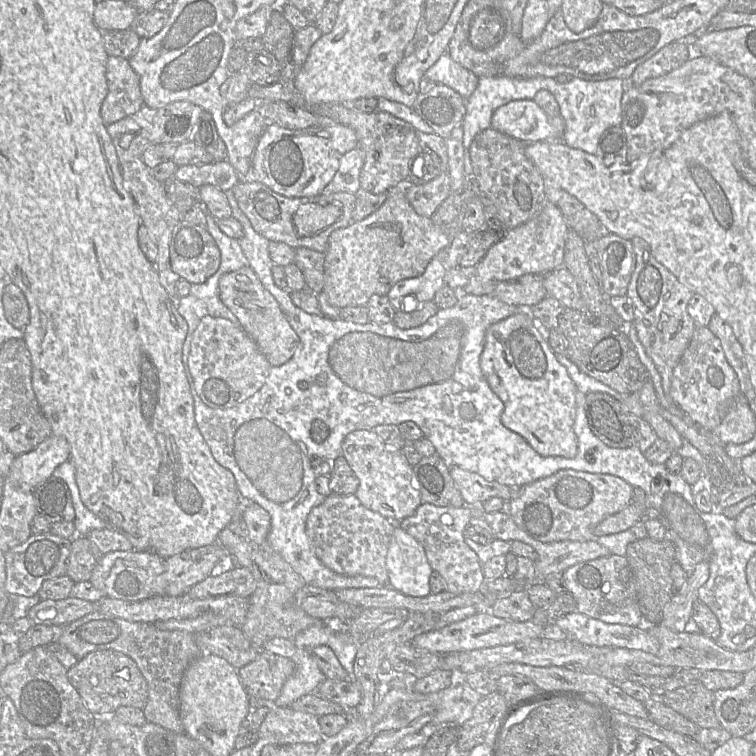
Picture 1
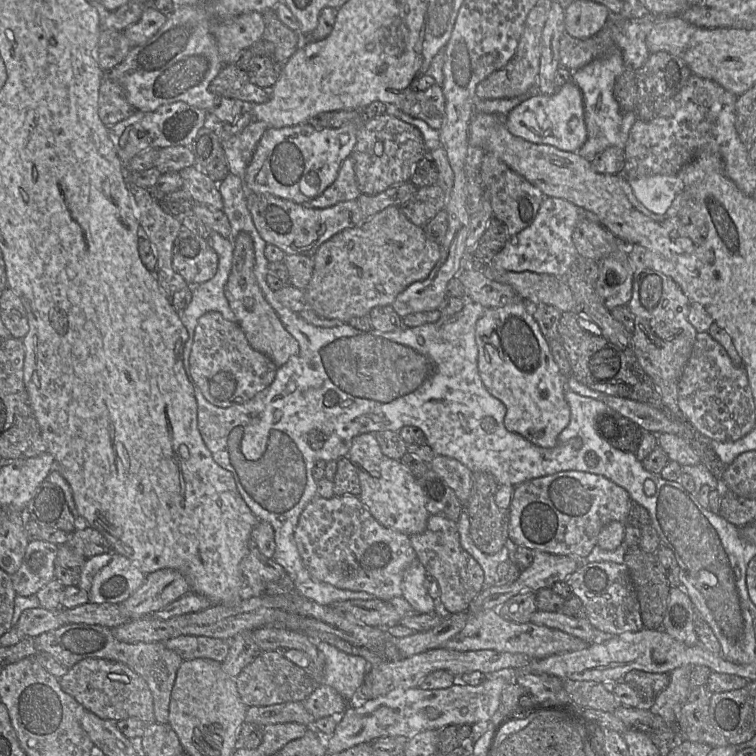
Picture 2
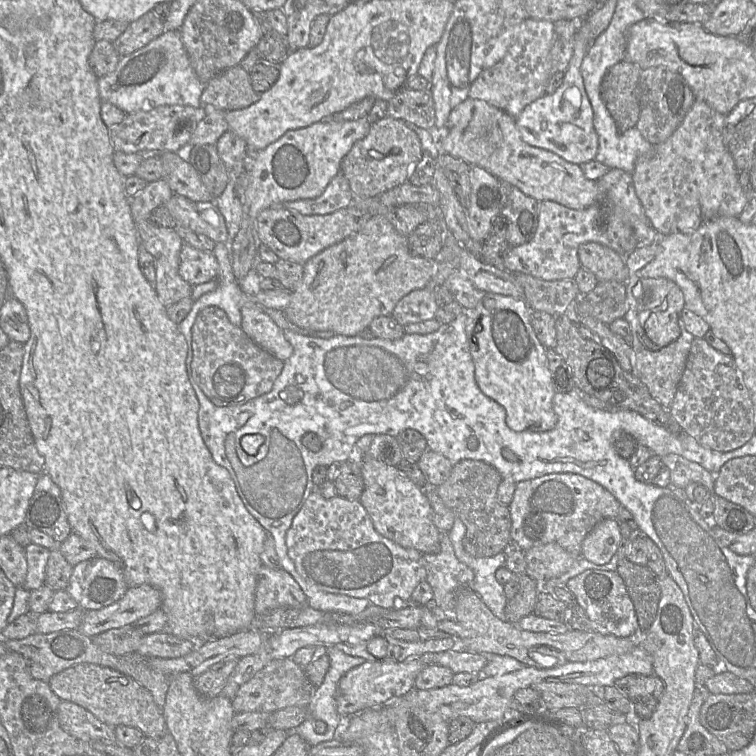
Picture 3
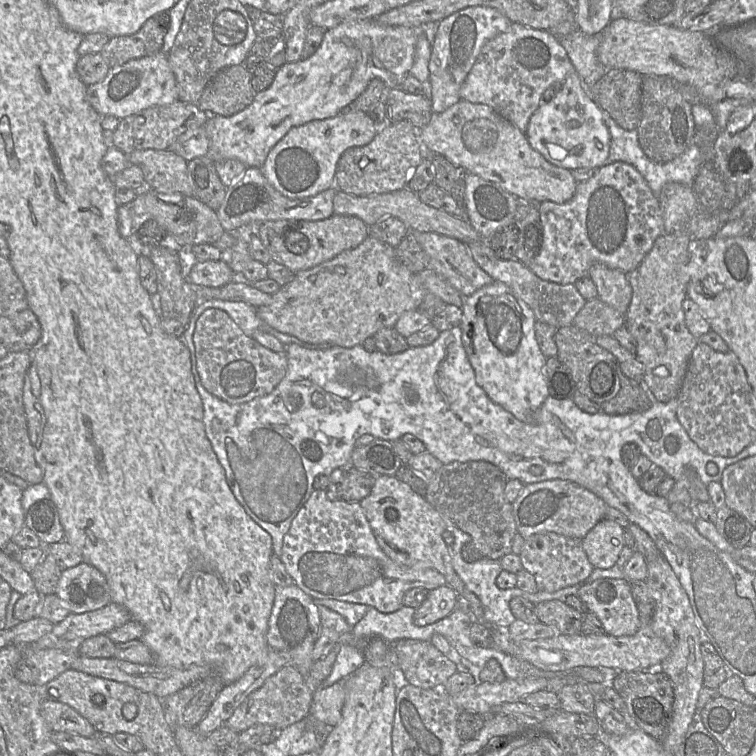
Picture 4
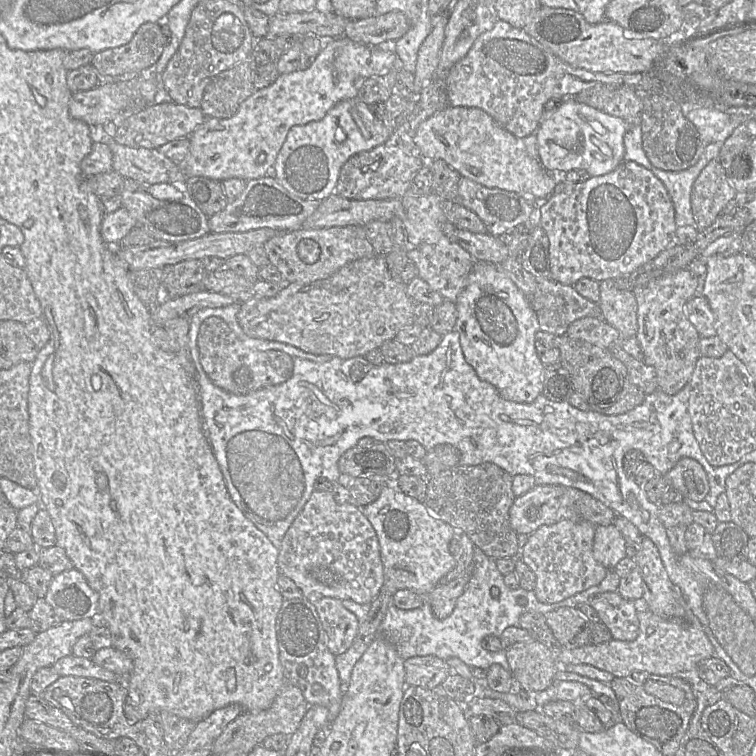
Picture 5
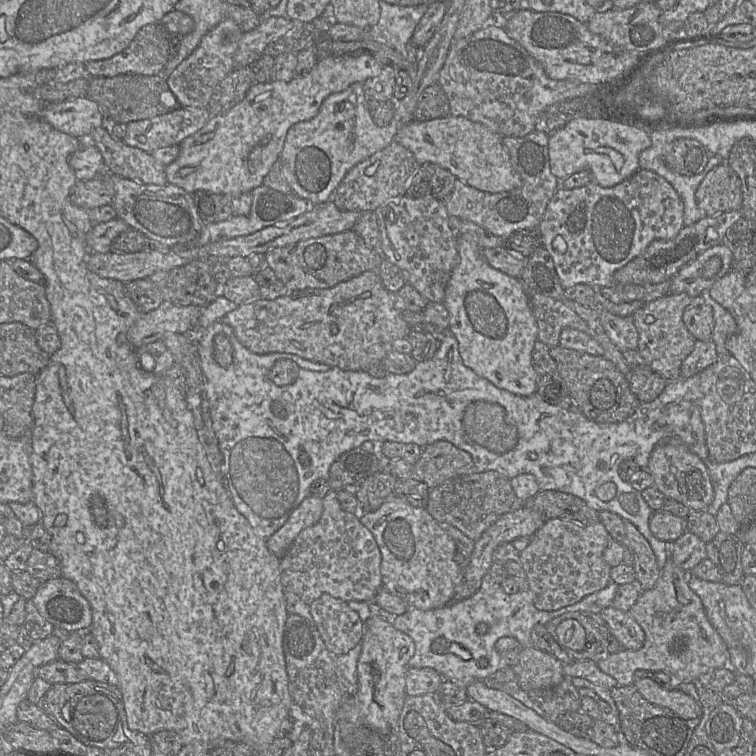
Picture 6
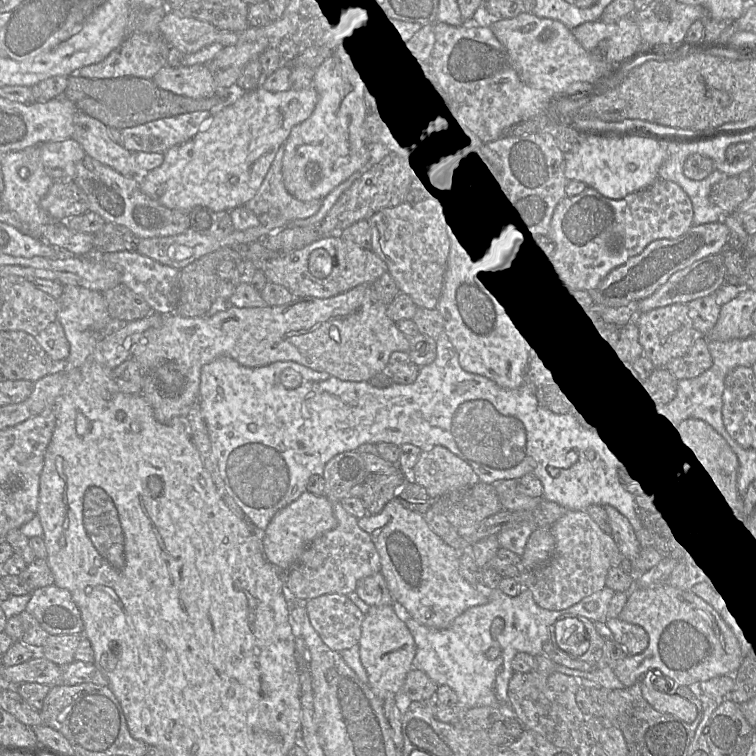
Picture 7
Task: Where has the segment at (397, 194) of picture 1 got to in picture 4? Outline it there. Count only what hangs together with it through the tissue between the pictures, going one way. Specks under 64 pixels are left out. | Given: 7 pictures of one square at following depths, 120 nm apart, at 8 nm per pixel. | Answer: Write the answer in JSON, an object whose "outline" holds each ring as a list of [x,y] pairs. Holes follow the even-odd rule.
{"outline":[[[369,235],[356,248],[343,251],[334,258],[313,268],[295,273],[294,278],[289,283],[280,287],[278,292],[272,295],[270,303],[257,307],[256,312],[258,317],[271,328],[279,332],[294,336],[303,342],[313,344],[314,346],[340,346],[351,348],[356,345],[362,345],[366,338],[373,337],[375,333],[381,328],[394,327],[397,320],[404,312],[417,310],[426,294],[427,291],[424,288],[418,273],[411,272],[397,259],[395,248]]]}

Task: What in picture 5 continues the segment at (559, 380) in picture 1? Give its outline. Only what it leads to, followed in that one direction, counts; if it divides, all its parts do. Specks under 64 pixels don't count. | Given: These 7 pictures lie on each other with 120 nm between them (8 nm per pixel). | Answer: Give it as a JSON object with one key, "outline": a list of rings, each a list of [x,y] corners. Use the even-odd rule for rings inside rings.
{"outline":[[[475,261],[469,272],[467,284],[454,304],[458,312],[454,330],[459,334],[464,358],[477,376],[493,385],[506,400],[518,403],[533,402],[542,394],[544,365],[535,348],[535,335],[539,331],[537,315],[524,294],[507,275],[497,269],[496,265]]]}

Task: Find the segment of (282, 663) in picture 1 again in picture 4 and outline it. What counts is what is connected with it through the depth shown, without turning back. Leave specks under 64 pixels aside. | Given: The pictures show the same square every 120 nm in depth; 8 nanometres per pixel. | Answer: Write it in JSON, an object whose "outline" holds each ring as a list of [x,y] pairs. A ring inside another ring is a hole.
{"outline":[[[287,664],[250,693],[224,724],[238,733],[255,724],[267,724],[283,730],[309,714],[313,692],[314,689],[307,684],[307,678],[305,679],[294,666]]]}

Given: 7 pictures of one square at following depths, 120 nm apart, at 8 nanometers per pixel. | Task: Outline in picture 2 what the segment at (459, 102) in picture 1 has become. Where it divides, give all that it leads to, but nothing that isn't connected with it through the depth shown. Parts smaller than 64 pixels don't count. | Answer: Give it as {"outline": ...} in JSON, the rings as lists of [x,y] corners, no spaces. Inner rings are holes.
{"outline":[[[437,83],[424,91],[411,91],[397,106],[413,118],[425,121],[435,130],[439,131],[442,127],[446,100],[442,86]]]}

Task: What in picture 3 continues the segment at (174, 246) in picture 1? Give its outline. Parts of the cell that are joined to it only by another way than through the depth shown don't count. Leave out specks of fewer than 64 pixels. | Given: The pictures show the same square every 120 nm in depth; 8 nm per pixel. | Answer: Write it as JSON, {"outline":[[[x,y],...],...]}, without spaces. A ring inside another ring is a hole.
{"outline":[[[183,244],[180,252],[179,274],[192,287],[217,279],[219,263],[211,251]]]}

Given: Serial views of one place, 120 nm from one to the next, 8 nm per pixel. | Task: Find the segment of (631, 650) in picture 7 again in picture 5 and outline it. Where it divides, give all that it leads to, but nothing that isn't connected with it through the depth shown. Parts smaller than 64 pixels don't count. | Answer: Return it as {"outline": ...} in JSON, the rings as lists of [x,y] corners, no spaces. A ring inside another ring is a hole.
{"outline":[[[616,591],[596,594],[589,600],[589,604],[608,627],[613,639],[633,641],[637,638],[641,602],[625,599]]]}

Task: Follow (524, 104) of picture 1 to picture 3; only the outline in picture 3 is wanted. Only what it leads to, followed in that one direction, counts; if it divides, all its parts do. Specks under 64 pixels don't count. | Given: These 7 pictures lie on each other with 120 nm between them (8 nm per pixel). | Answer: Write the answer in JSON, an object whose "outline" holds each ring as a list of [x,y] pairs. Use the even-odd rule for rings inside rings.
{"outline":[[[582,22],[573,40],[573,54],[561,86],[554,93],[545,94],[527,105],[515,119],[521,137],[527,144],[551,151],[578,165],[594,160],[599,146],[598,135],[593,125],[593,108],[585,92],[581,75],[583,58],[594,41],[588,23]]]}

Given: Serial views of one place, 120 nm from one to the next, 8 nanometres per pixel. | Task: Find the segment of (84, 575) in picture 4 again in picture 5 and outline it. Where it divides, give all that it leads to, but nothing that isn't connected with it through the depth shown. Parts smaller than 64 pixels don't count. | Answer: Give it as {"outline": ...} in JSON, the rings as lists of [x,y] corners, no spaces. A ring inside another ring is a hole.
{"outline":[[[75,568],[54,576],[44,599],[64,621],[99,617],[99,596]]]}

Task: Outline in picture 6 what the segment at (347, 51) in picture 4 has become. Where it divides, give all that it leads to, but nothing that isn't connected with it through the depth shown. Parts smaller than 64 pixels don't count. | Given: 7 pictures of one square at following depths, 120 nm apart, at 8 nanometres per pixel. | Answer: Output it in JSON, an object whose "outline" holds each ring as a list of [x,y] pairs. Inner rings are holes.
{"outline":[[[370,54],[326,57],[319,59],[314,68],[303,77],[294,77],[288,82],[278,80],[268,83],[255,82],[240,103],[226,114],[211,117],[203,128],[179,144],[178,157],[165,167],[168,183],[184,189],[189,194],[198,190],[226,194],[231,197],[251,193],[253,189],[263,185],[272,166],[280,159],[291,126],[313,119],[318,114],[322,103],[331,94],[342,92],[354,83],[364,83],[367,79],[380,75],[383,67]]]}

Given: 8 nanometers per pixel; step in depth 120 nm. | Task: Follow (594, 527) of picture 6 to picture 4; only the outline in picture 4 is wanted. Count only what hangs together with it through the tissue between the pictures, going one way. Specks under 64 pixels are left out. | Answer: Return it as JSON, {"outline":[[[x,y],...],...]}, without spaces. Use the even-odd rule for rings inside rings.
{"outline":[[[554,532],[537,533],[525,540],[520,553],[523,568],[534,577],[538,591],[556,592],[579,584],[592,573],[594,566],[588,560],[582,540]]]}

